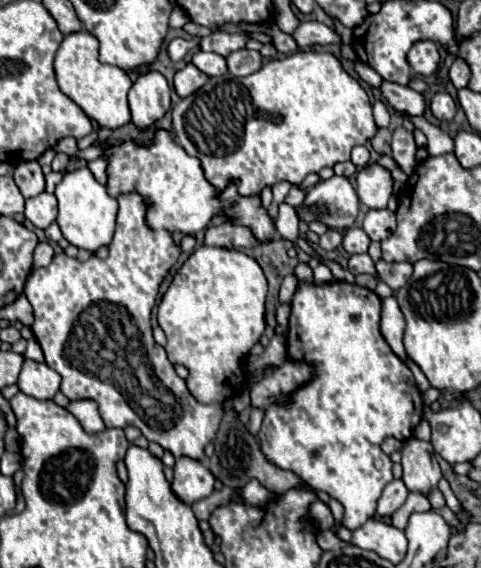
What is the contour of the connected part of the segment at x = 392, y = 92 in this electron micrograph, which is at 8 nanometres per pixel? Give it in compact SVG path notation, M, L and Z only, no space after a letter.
M382 80L378 90L380 90L380 94L388 100L388 104L394 110L408 112L412 116L422 116L422 112L426 108L424 98L416 90L412 90L410 86L402 86L402 84L394 84L394 82Z

